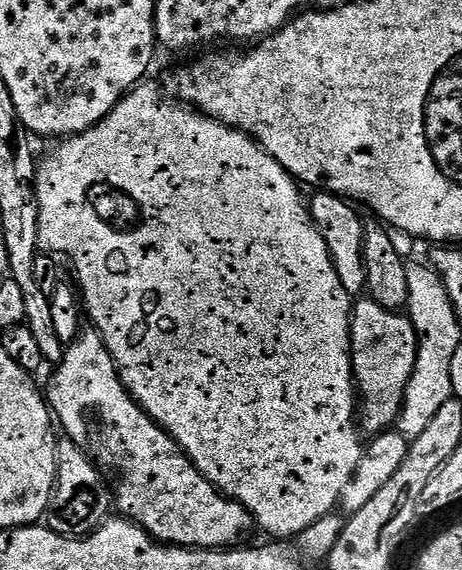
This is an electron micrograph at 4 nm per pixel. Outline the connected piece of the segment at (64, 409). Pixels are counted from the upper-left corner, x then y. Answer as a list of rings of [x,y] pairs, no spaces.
[[[88,329],[80,337],[79,343],[64,350],[62,362],[46,384],[45,398],[58,424],[60,421],[67,430],[64,431],[66,436],[77,444],[86,444],[87,411],[92,411],[107,426],[103,431],[103,447],[111,454],[112,465],[119,470],[119,491],[117,487],[113,495],[118,514],[130,519],[132,523],[138,523],[156,539],[176,547],[227,549],[238,544],[235,542],[253,527],[251,512],[242,503],[236,503],[224,495],[214,483],[210,483],[203,472],[196,469],[175,438],[140,407],[123,383],[121,372],[115,366],[115,358],[107,352],[98,331]]]

